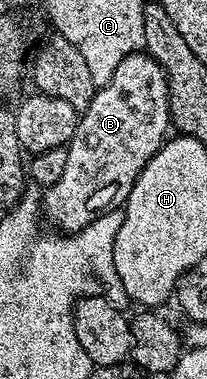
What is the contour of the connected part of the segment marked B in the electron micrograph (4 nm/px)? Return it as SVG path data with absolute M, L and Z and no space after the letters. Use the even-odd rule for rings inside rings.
M147 52L126 55L114 68L110 81L97 88L89 105L79 114L74 135L66 146L68 154L62 179L43 190L43 220L48 220L56 228L53 230L61 234L75 235L95 221L99 214L123 206L139 173L169 136L168 129L168 80L162 67Z

